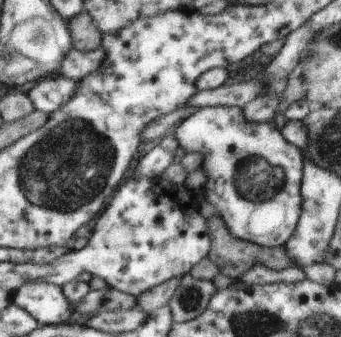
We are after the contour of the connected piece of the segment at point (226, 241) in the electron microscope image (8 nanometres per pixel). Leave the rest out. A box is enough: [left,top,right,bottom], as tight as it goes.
[208,213,294,282]

